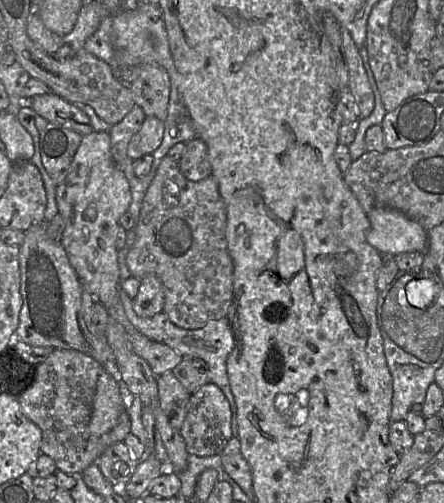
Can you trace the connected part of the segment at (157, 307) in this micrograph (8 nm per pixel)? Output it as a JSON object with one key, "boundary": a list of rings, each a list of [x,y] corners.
{"boundary":[[[148,274],[140,280],[136,297],[133,299],[133,310],[139,317],[150,318],[163,311],[164,288],[160,279]]]}

